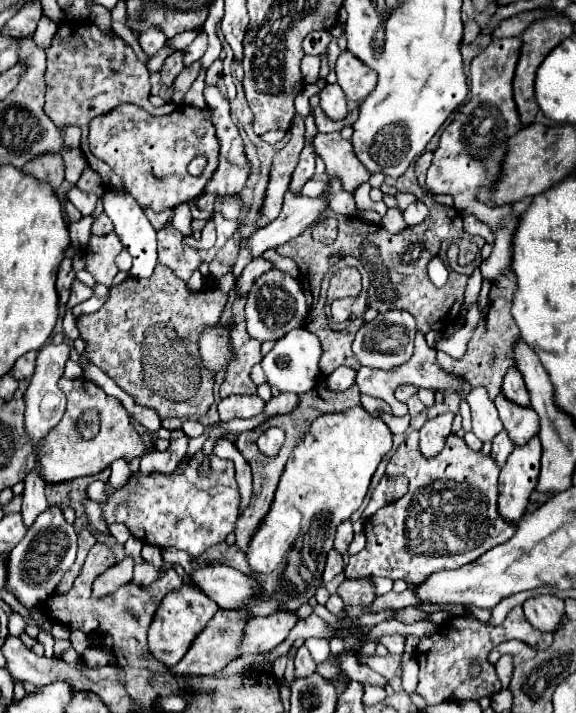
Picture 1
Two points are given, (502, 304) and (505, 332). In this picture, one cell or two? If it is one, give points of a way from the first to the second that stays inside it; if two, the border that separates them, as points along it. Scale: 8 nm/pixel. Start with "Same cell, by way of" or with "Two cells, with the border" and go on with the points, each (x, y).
Same cell, by way of (502, 318)

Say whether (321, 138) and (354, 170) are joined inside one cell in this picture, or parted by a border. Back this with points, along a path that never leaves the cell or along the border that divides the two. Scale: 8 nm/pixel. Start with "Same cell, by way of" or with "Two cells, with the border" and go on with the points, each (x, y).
Same cell, by way of (339, 152)

